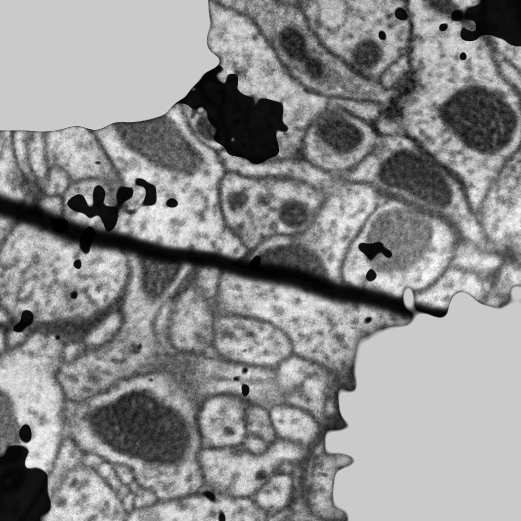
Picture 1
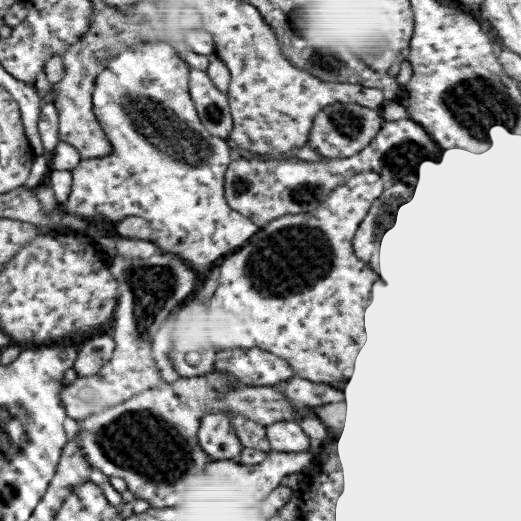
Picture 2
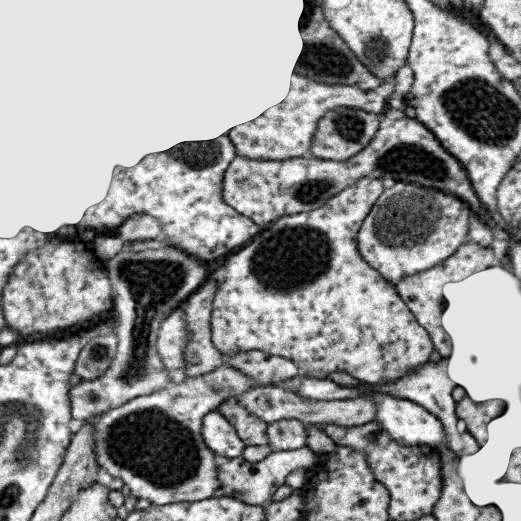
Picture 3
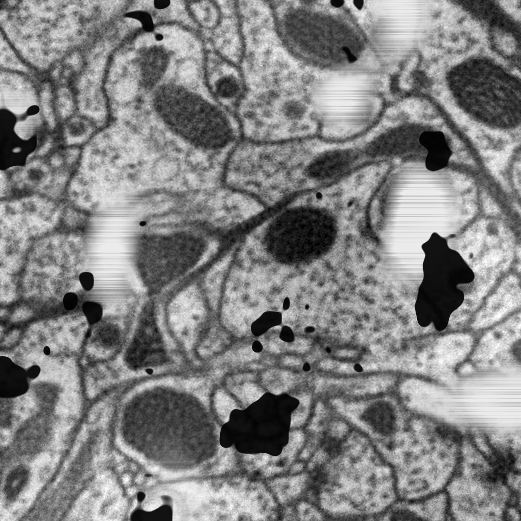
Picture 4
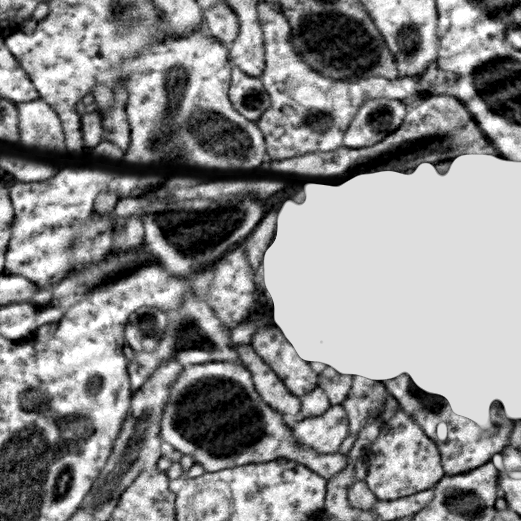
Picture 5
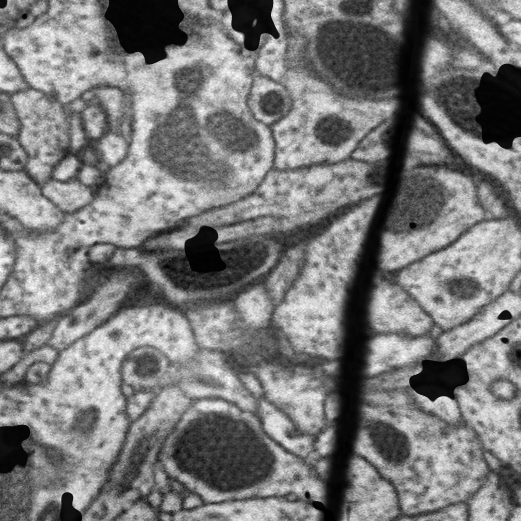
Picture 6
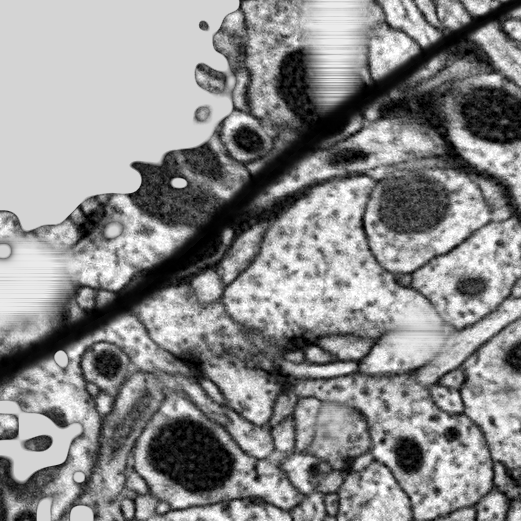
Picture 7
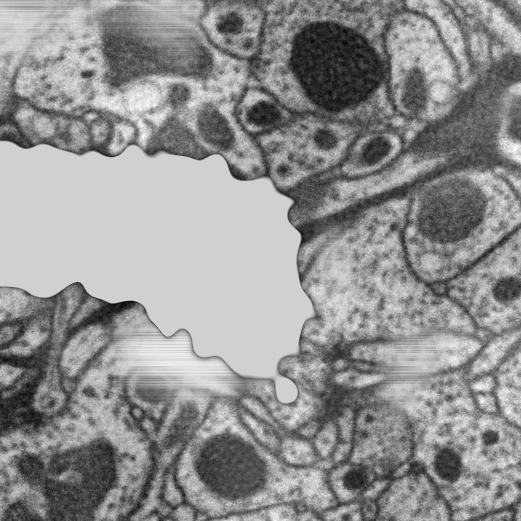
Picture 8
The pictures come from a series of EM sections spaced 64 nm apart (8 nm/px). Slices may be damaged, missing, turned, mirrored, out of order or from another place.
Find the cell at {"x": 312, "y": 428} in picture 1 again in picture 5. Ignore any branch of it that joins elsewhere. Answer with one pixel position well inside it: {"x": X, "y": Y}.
{"x": 338, "y": 380}

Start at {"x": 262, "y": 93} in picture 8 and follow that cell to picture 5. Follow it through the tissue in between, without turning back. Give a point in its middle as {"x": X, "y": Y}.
{"x": 250, "y": 94}

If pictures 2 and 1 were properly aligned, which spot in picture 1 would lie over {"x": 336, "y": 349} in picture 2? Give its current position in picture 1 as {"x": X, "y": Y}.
{"x": 343, "y": 325}

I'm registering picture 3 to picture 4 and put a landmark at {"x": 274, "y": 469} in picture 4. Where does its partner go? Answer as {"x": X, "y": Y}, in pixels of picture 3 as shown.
{"x": 266, "y": 490}

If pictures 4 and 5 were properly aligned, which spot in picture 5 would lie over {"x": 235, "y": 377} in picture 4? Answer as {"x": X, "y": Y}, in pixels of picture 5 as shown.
{"x": 275, "y": 355}

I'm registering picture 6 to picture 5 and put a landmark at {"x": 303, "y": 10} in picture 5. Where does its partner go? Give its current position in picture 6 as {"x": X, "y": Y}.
{"x": 327, "y": 23}

